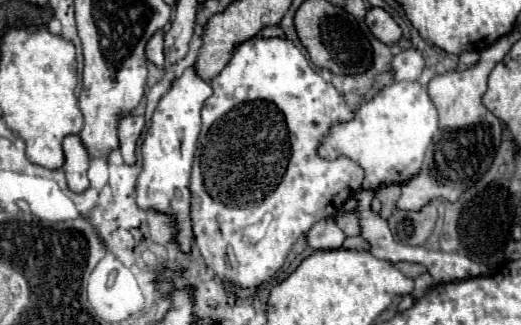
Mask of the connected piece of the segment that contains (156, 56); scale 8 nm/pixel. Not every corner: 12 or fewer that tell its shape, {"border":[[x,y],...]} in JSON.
{"border":[[157,31],[145,47],[147,59],[163,67],[163,31]]}

